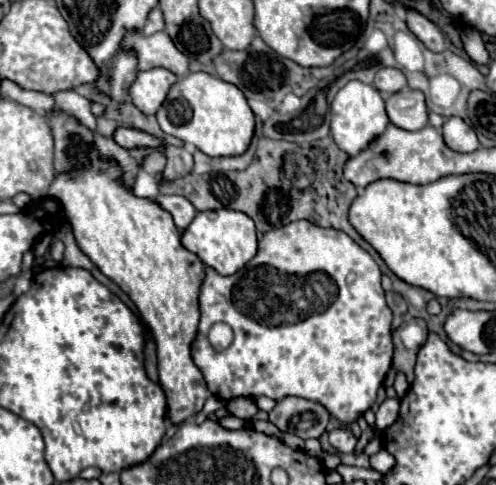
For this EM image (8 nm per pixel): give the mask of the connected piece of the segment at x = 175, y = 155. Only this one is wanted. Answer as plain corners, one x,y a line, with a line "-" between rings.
166,147
166,155
168,155
168,165
164,169
164,177
168,181
176,177
184,177
192,171
192,155
186,149

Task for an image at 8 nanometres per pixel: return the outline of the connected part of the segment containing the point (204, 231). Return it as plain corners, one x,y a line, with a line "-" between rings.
202,211
196,213
194,221
182,231
182,245
220,275
232,275
256,255
256,229
252,219
242,211

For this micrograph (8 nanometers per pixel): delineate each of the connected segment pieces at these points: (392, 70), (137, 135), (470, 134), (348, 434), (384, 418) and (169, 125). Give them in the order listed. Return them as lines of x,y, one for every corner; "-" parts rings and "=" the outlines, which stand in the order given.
382,67
374,77
374,87
380,93
396,93
406,87
406,75
396,67
=
118,129
116,131
116,143
122,147
138,147
138,145
148,145
148,147
158,147
162,141
142,133
142,131
130,131
130,129
=
450,117
442,125
442,135
446,145
458,153
472,153
480,147
476,133
460,117
=
338,427
330,431
330,445
338,451
338,453
352,453
356,449
358,439
354,437
354,433
348,427
=
388,397
382,401
382,405
376,411
376,437
380,437
382,431
396,421
398,407
400,407
400,399
396,399
396,397
392,397
392,399
=
188,73
172,87
156,113
156,119
166,135
174,135
184,143
192,143
210,157
242,155
254,135
254,115
246,103
244,93
214,75

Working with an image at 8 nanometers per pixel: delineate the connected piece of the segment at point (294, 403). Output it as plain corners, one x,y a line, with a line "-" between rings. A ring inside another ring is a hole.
284,397
270,411
270,421
282,433
294,433
300,439
320,437
330,419
332,415
324,405
302,397

